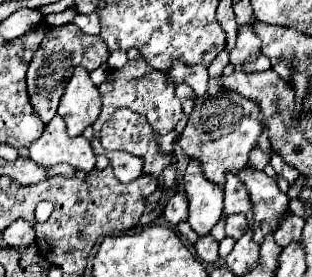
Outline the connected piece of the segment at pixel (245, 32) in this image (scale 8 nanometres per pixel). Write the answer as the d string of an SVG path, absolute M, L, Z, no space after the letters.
M240 27L238 29L238 41L236 47L230 51L230 63L234 67L242 65L246 59L256 57L260 53L260 39L252 33L250 27Z

